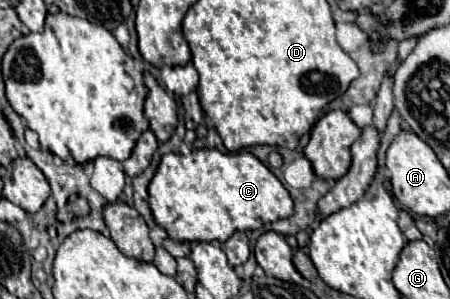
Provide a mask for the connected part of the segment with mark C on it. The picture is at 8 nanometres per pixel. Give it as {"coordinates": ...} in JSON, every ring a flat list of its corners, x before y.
{"coordinates":[[215,148,193,150,189,156,165,154,149,184,149,208,153,220,175,242,225,242,235,230,255,230,293,214,293,200,275,174,253,154,221,154]]}

